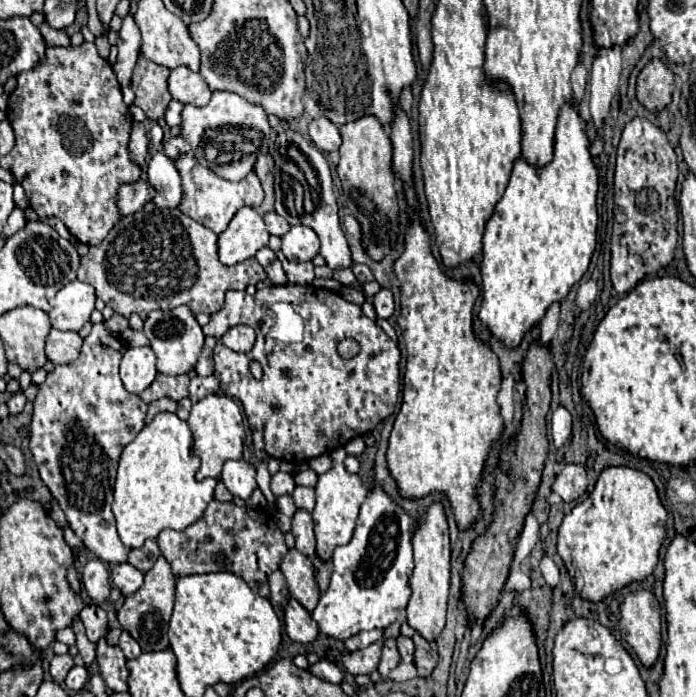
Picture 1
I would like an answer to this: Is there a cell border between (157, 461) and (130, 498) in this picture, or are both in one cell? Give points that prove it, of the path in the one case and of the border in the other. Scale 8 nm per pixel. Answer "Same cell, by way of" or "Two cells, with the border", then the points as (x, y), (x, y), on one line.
Same cell, by way of (132, 478)

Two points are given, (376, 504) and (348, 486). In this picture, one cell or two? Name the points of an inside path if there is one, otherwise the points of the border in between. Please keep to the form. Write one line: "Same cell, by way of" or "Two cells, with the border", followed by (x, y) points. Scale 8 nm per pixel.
Two cells, with the border (332, 560), (333, 551), (341, 545), (346, 545), (351, 540), (361, 505), (366, 501), (366, 496), (370, 490)

